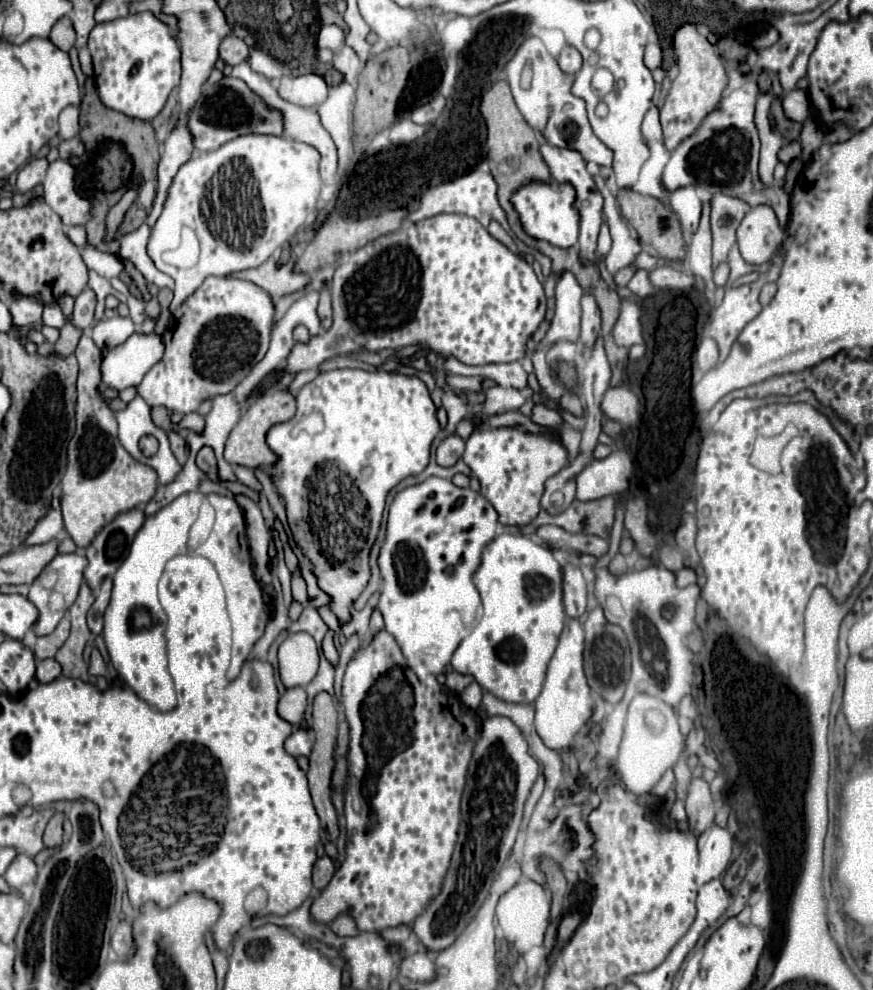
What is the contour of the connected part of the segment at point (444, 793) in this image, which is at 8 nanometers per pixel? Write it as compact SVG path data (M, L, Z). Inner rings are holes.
M379 630L367 646L359 648L351 662L347 664L347 670L345 670L345 678L343 678L343 708L345 708L345 718L347 718L347 724L349 724L349 754L347 754L347 760L349 760L349 770L351 770L351 790L349 790L349 776L347 776L347 792L345 792L345 820L347 820L347 834L351 838L349 846L347 846L347 858L345 862L341 864L341 868L335 872L333 880L315 896L313 904L311 904L311 918L315 922L321 922L321 924L329 924L331 920L335 920L335 916L347 912L357 928L361 932L375 932L375 930L383 930L383 928L395 928L395 926L409 926L413 924L413 920L417 916L421 916L425 912L425 908L431 904L431 900L441 892L443 888L443 880L445 880L445 874L449 870L449 862L451 862L451 854L453 854L453 848L455 848L455 842L457 842L457 830L459 830L459 824L461 824L461 796L463 796L463 788L465 788L465 778L467 778L467 768L469 768L469 762L471 762L471 756L473 756L473 748L475 748L475 742L477 742L477 736L481 732L481 718L473 712L467 712L463 702L459 700L457 694L451 694L447 688L443 688L435 676L429 678L427 684L421 684L421 682L413 682L407 678L407 662L405 662L405 656L397 644L397 640L387 632L387 630ZM393 666L401 666L403 672L405 672L405 684L411 686L411 694L403 694L403 688L397 686L395 692L387 692L387 690L377 690L377 680L387 674ZM367 766L377 766L377 770L381 770L379 774L379 790L377 790L377 832L365 832L367 828L367 820L371 820L371 814L369 814L369 808L363 800L363 794L361 794L361 780L365 776L365 768ZM381 802L389 802L387 810L383 812L381 816Z

